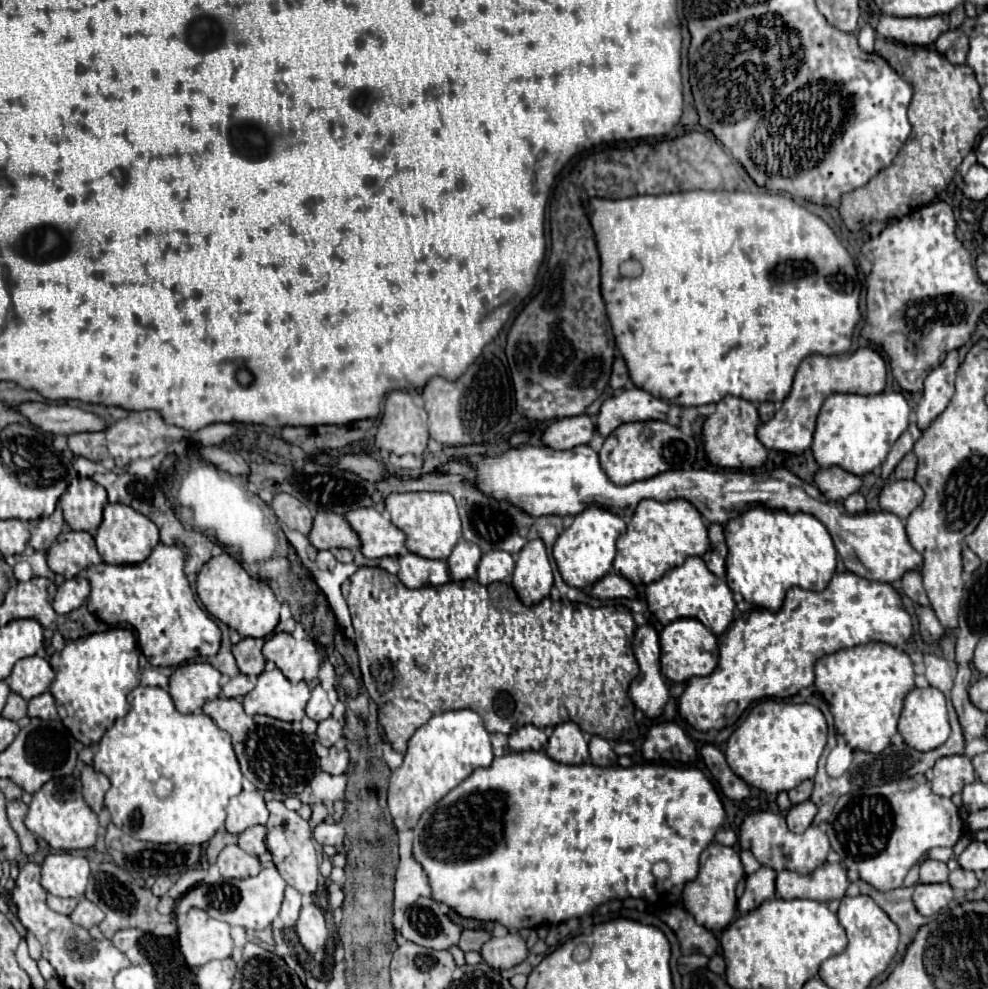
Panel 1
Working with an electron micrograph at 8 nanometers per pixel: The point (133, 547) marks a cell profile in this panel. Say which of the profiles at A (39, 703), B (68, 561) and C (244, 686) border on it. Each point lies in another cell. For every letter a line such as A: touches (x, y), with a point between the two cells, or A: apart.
A: apart
B: touches (96, 547)
C: apart

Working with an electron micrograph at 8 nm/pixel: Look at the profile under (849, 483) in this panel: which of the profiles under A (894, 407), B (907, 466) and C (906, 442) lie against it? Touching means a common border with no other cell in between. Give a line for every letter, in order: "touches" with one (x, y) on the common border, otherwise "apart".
A: touches (843, 470)
B: apart
C: apart

